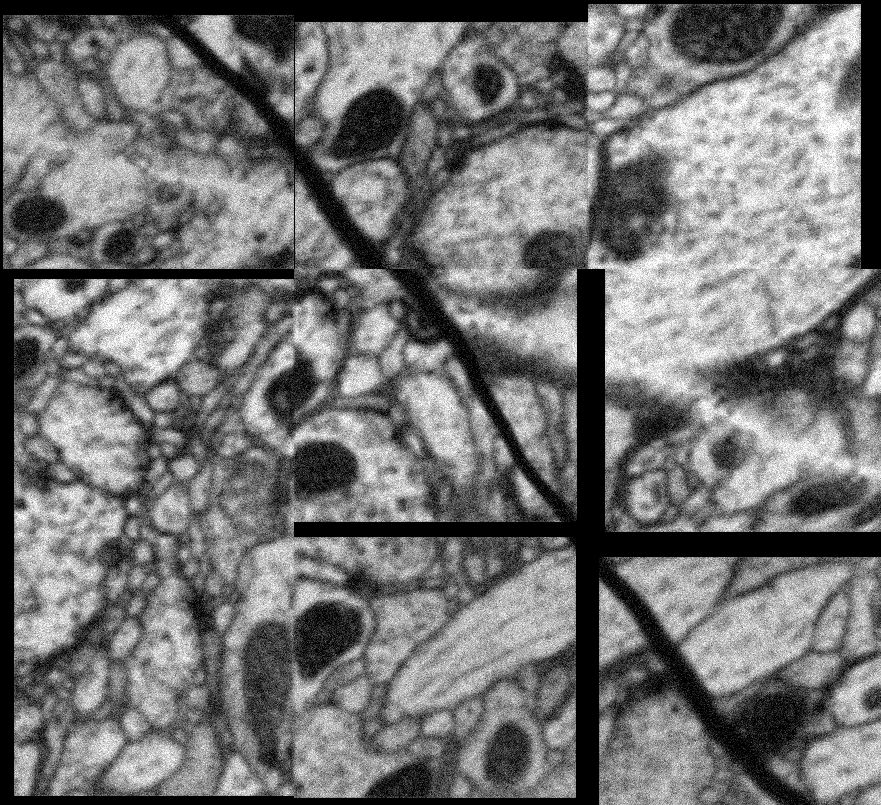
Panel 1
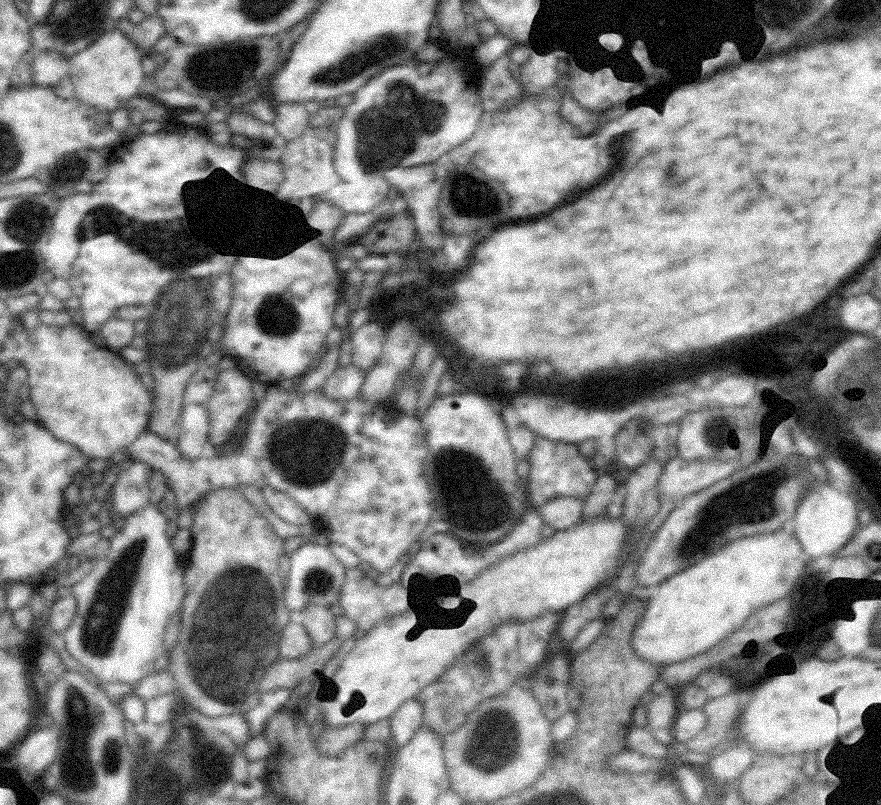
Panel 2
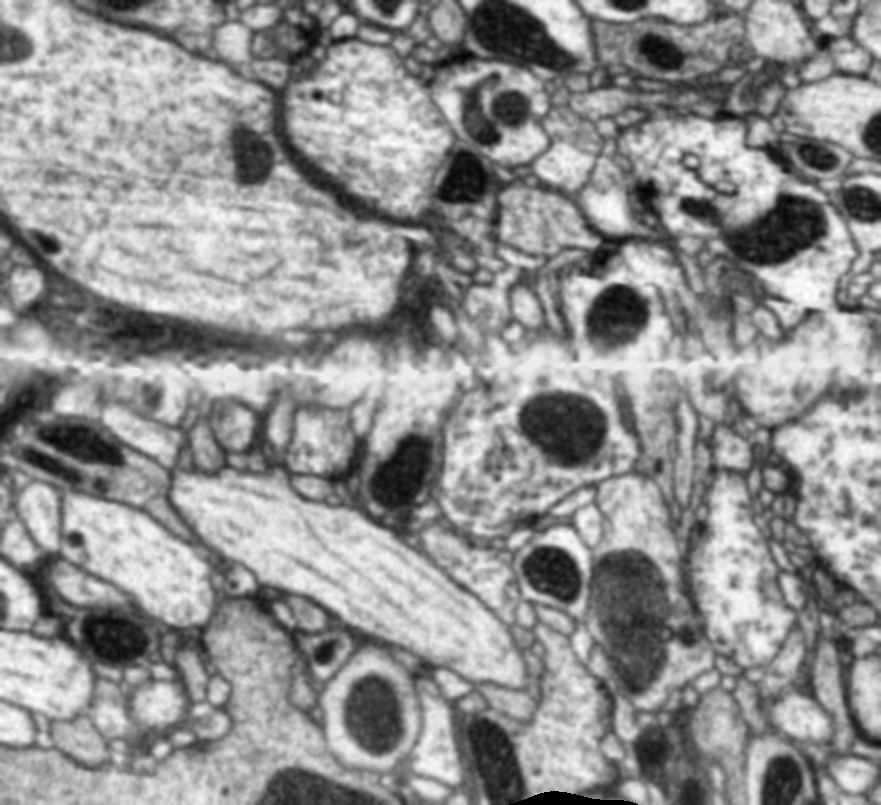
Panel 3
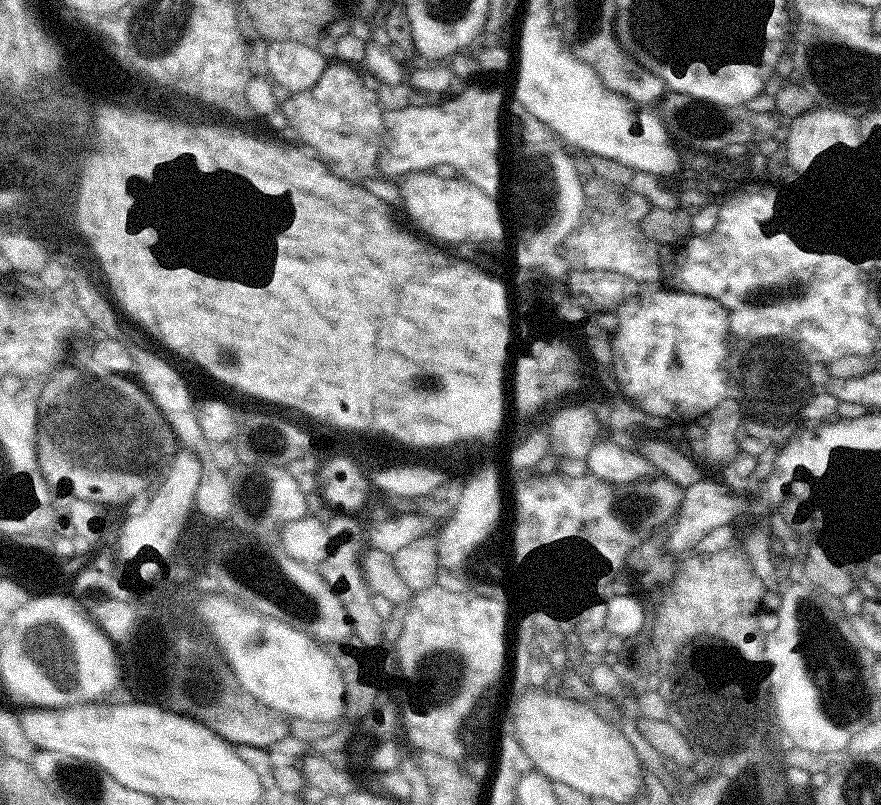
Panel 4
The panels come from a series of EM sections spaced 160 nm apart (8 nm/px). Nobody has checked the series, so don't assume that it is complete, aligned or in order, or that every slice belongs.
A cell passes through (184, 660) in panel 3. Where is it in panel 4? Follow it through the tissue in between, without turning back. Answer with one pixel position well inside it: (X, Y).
(319, 773)

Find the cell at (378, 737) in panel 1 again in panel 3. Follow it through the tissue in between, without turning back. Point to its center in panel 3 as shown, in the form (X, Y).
(520, 706)

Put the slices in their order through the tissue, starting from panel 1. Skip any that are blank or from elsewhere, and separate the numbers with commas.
1, 3, 2, 4

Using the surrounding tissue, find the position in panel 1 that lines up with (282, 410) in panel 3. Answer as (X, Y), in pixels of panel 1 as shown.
(564, 475)

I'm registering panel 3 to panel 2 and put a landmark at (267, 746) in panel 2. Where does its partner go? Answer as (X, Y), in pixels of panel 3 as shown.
(603, 733)

